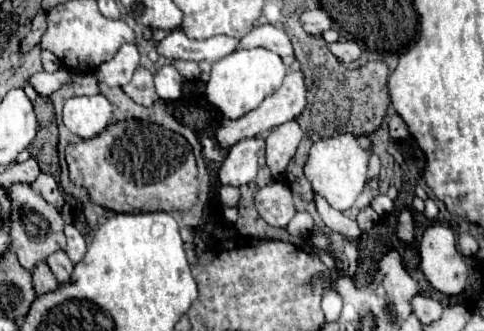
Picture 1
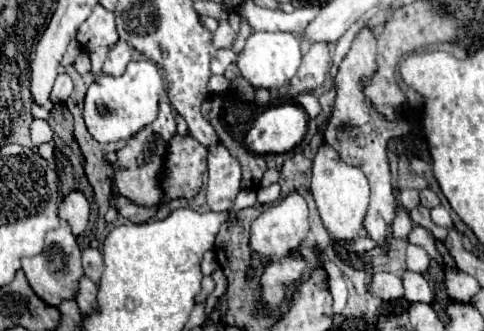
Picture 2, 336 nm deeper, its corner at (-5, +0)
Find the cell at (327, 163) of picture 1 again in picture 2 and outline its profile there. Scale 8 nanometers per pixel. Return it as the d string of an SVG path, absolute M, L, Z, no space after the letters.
M322 145L314 159L314 171L312 171L312 195L320 213L320 219L324 227L328 229L330 237L336 241L352 241L360 231L368 209L368 197L370 197L370 185L364 173L352 165L346 165L338 153L330 145Z

